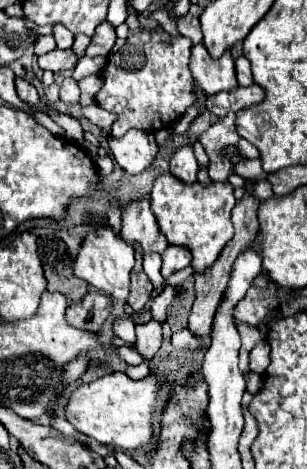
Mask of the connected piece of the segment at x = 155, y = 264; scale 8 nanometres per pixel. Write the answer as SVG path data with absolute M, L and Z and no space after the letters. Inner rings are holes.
M147 254L143 258L143 270L155 286L161 286L163 276L161 276L161 256L159 254Z

